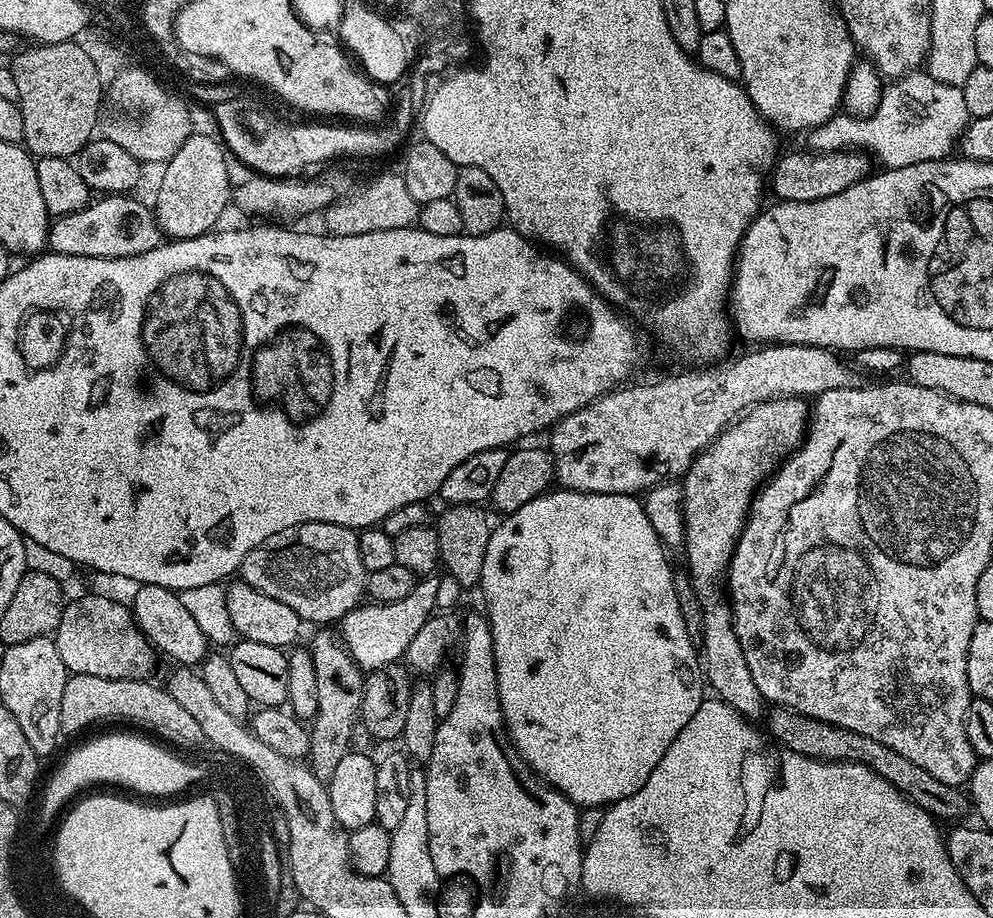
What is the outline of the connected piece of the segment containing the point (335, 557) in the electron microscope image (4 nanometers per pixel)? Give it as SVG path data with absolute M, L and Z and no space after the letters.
M306 522L266 538L262 546L246 554L240 563L239 575L243 583L254 586L254 590L262 590L262 594L270 594L270 598L286 602L286 606L297 612L301 621L320 624L316 626L332 626L343 620L346 613L358 607L366 592L366 573L362 557L358 554L357 533L330 522Z

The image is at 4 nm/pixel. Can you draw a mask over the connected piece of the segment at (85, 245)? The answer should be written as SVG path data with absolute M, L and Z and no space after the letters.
M104 194L74 214L55 217L48 225L48 248L82 258L130 258L162 243L156 213L132 194Z

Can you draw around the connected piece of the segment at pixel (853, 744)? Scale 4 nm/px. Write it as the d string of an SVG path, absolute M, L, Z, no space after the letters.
M779 706L767 709L767 720L767 735L779 747L789 748L794 750L794 754L802 754L806 758L815 760L849 760L851 764L866 766L882 778L886 778L886 782L890 782L890 786L894 786L894 790L901 792L907 800L914 802L939 821L960 822L965 819L963 816L970 812L969 797L960 788L950 786L946 782L938 782L938 778L933 778L927 770L922 770L922 766L902 758L902 754L890 750L890 746L882 746L882 742L874 742L874 738L866 738L866 734L854 734L854 730L846 730L842 726L815 720L798 714L793 709Z

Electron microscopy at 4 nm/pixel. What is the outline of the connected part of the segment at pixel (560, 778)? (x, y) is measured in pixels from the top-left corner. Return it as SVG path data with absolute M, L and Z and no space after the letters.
M549 490L526 502L526 506L507 513L501 520L504 521L493 527L490 542L486 546L486 562L482 562L478 592L484 595L484 604L488 607L486 617L493 634L498 698L504 725L508 727L508 739L532 767L532 771L563 796L570 798L573 804L580 808L614 805L646 786L646 778L654 774L654 766L662 762L662 754L670 750L670 742L682 734L682 726L694 718L698 706L706 699L702 660L697 645L696 648L692 645L692 636L688 633L688 624L680 609L680 596L676 593L672 568L668 565L669 553L658 538L643 503L635 495Z

